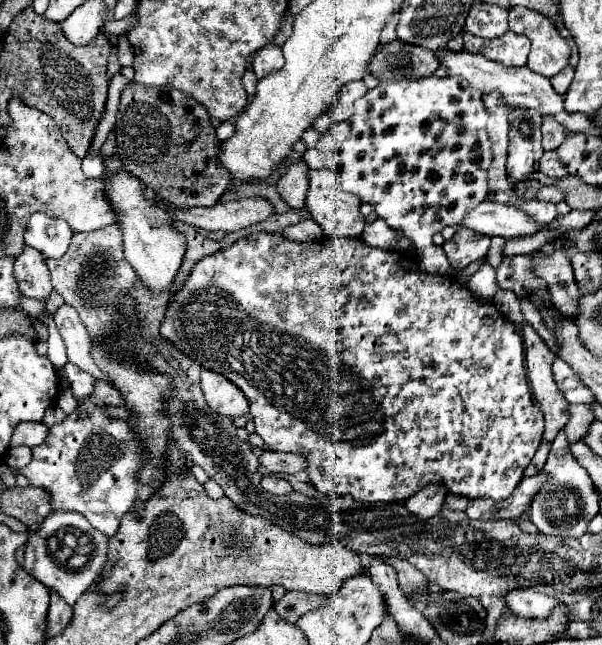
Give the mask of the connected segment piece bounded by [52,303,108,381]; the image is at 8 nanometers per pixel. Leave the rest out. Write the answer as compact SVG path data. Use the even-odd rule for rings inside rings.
M64 303L64 305L60 305L56 309L56 313L52 317L54 317L56 327L60 329L62 339L64 339L68 361L78 365L80 369L88 371L92 377L108 381L104 377L104 373L98 369L98 365L92 361L92 357L90 357L90 335L86 331L86 327L82 325L76 309Z

